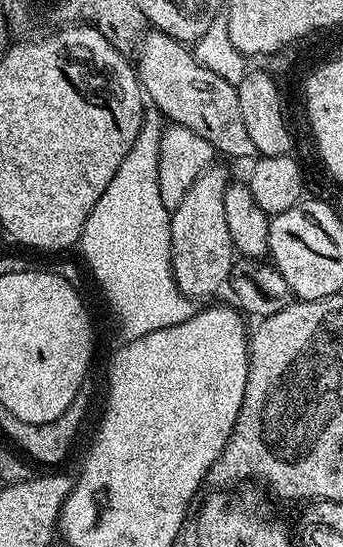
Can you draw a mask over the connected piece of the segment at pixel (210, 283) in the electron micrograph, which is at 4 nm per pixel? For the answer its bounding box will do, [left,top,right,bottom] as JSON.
[171,165,237,301]

